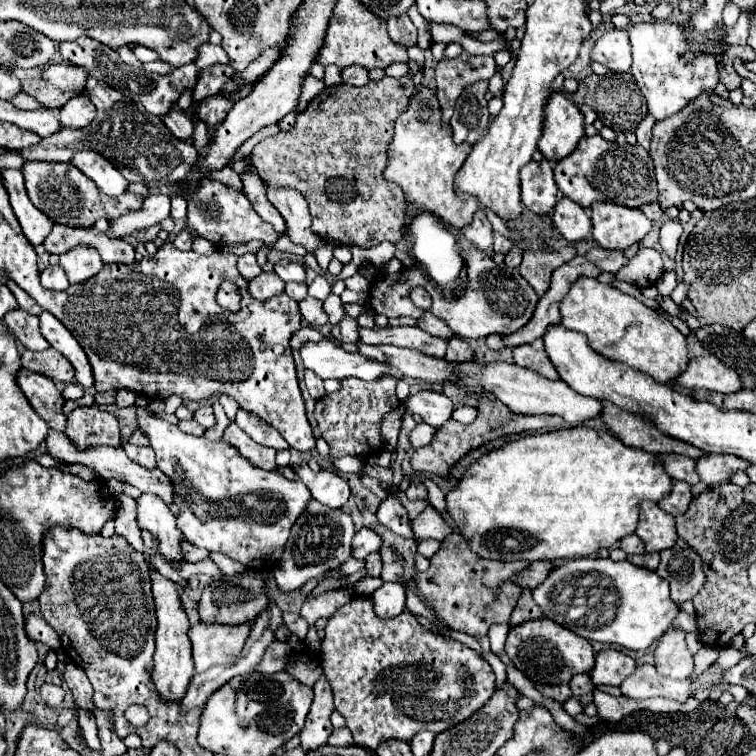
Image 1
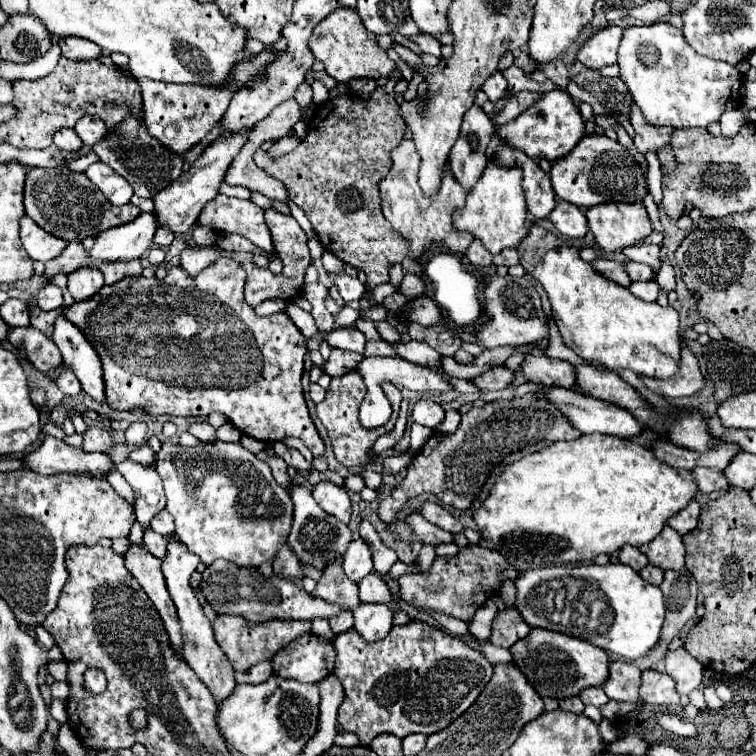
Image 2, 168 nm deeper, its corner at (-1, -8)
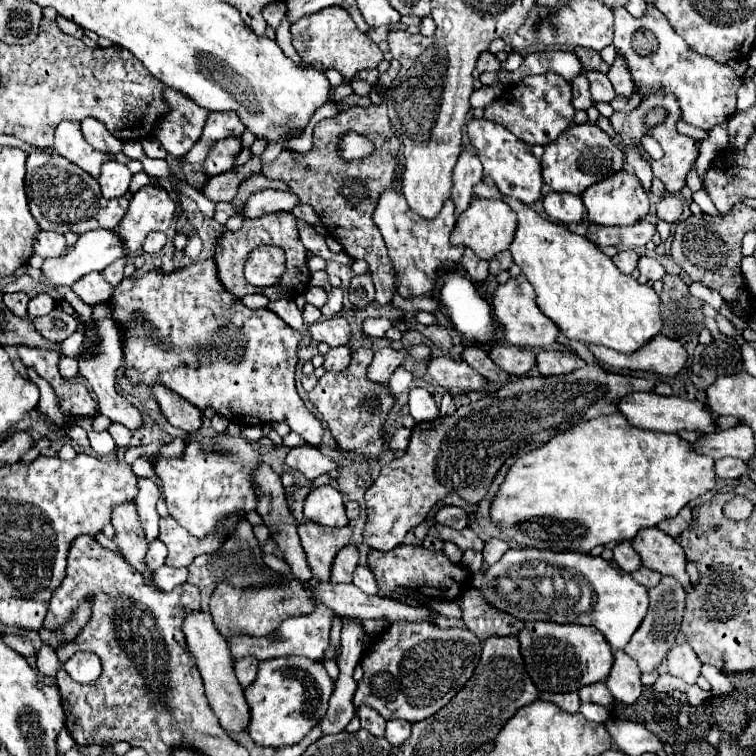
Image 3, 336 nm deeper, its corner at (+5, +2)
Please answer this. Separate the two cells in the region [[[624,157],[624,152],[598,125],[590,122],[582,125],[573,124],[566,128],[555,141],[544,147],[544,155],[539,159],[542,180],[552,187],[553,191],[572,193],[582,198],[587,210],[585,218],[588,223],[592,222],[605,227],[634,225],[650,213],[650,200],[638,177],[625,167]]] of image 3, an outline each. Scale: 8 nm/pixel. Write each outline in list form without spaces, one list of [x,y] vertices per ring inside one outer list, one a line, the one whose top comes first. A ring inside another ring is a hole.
[[[593,123],[573,124],[560,136],[544,147],[541,161],[542,180],[553,191],[580,195],[592,183],[601,181],[625,167],[624,152],[617,147],[598,125]]]
[[[624,167],[584,189],[579,197],[582,198],[587,210],[585,218],[588,223],[592,222],[605,227],[620,227],[634,225],[634,223],[645,219],[646,215],[650,213],[650,200],[647,191],[640,183],[634,172]]]

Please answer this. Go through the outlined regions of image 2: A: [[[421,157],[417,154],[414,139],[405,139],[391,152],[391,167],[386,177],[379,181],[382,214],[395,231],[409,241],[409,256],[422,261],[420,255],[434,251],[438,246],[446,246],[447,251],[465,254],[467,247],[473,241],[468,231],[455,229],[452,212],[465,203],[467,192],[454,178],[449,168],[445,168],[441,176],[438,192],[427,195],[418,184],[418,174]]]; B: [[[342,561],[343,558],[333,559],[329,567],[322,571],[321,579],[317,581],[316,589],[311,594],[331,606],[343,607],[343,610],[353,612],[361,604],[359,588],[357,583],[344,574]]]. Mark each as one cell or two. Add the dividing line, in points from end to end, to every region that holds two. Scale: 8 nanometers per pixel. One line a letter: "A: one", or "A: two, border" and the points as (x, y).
A: one
B: one

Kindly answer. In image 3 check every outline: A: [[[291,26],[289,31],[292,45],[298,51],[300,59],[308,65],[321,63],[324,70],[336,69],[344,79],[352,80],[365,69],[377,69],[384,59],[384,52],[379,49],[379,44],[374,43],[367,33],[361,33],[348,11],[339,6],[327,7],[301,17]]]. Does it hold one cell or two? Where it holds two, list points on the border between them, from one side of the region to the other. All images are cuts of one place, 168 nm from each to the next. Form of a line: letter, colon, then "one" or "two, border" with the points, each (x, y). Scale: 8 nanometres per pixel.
A: one

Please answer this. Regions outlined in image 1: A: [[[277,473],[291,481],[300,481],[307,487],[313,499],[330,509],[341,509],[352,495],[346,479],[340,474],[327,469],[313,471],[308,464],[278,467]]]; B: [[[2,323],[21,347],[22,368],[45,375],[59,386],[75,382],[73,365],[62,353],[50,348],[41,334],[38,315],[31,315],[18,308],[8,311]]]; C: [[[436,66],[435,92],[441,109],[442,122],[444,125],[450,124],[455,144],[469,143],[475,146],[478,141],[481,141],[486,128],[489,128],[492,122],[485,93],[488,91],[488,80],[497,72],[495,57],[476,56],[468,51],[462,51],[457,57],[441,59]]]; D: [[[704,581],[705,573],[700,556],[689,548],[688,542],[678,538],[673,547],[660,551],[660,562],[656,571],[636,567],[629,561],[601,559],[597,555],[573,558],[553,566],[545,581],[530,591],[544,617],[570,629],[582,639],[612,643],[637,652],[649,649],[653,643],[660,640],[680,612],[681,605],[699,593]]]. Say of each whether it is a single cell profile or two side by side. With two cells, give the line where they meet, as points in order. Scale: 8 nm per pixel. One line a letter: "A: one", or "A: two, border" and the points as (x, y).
A: one
B: two, border (50, 348), (37, 351), (30, 348), (21, 349)
C: two, border (487, 81), (478, 80), (470, 83), (461, 92), (456, 99), (449, 120), (450, 123)
D: two, border (656, 571), (668, 584), (669, 596), (679, 608)

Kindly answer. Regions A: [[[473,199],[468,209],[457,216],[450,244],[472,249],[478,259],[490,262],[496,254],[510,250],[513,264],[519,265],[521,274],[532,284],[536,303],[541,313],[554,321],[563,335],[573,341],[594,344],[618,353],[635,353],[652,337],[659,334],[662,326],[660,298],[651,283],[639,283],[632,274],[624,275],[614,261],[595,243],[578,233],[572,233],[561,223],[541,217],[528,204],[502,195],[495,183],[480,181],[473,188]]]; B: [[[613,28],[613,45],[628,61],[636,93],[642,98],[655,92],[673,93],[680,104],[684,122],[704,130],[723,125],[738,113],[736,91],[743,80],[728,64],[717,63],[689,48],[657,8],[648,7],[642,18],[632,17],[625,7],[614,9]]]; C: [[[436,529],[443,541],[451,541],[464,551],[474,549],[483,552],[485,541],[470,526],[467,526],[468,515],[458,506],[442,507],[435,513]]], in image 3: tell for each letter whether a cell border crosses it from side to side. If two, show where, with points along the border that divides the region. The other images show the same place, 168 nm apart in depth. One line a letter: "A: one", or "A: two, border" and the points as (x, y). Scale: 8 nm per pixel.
A: two, border (473, 196), (501, 198), (515, 213), (516, 226), (509, 249)
B: one
C: two, border (437, 524), (447, 525), (455, 529), (467, 526)

